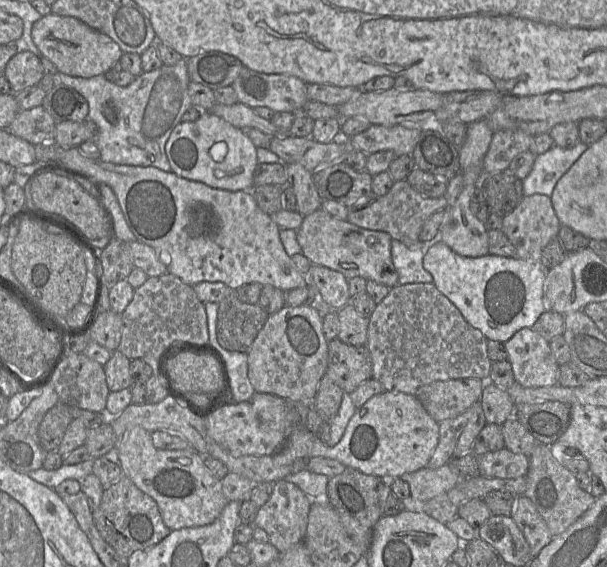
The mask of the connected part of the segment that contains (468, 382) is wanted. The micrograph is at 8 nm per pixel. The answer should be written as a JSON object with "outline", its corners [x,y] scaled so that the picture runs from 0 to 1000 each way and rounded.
{"outline":[[[807,665],[717,672],[692,683],[684,698],[705,730],[725,746],[756,734],[791,709],[797,674],[812,675]]]}

